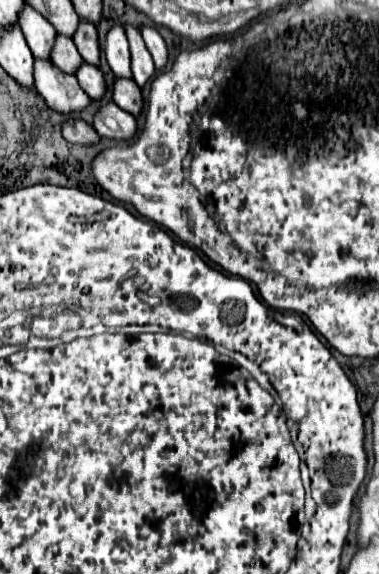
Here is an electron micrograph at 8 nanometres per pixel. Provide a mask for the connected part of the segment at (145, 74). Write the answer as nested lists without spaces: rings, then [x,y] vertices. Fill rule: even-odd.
[[[124,24],[124,30],[126,30],[128,42],[130,42],[130,52],[132,52],[132,74],[134,74],[136,84],[142,88],[154,76],[156,68],[154,68],[148,48],[140,36],[140,30],[132,24]]]

